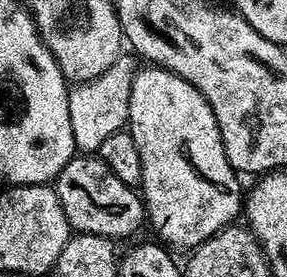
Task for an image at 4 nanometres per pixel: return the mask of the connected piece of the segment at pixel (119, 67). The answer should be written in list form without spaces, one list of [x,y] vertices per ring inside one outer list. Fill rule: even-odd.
[[[121,53],[120,58],[114,60],[114,64],[106,68],[106,72],[102,72],[102,76],[94,76],[94,80],[81,82],[69,89],[70,123],[77,151],[99,151],[102,140],[107,140],[109,136],[114,136],[114,132],[127,127],[130,88],[138,69],[138,62],[135,61],[137,62],[137,59],[131,53]]]

